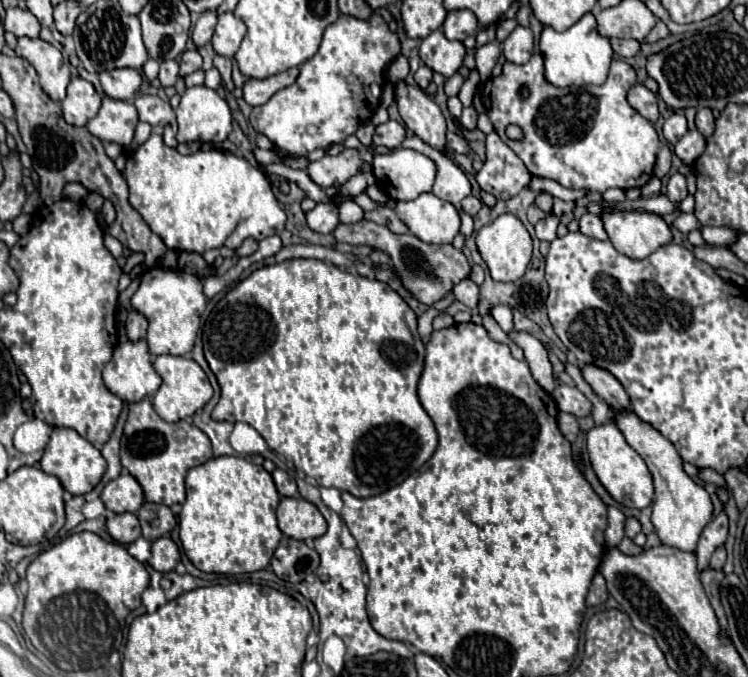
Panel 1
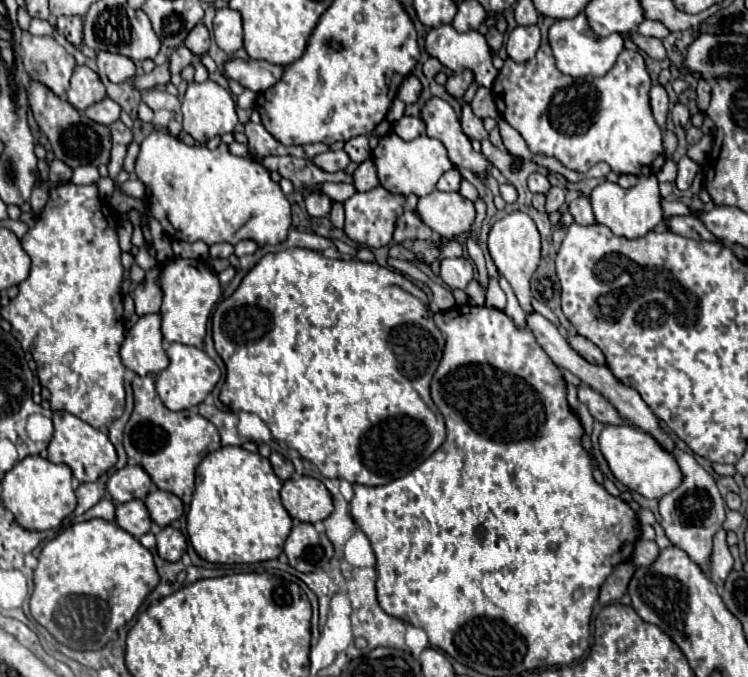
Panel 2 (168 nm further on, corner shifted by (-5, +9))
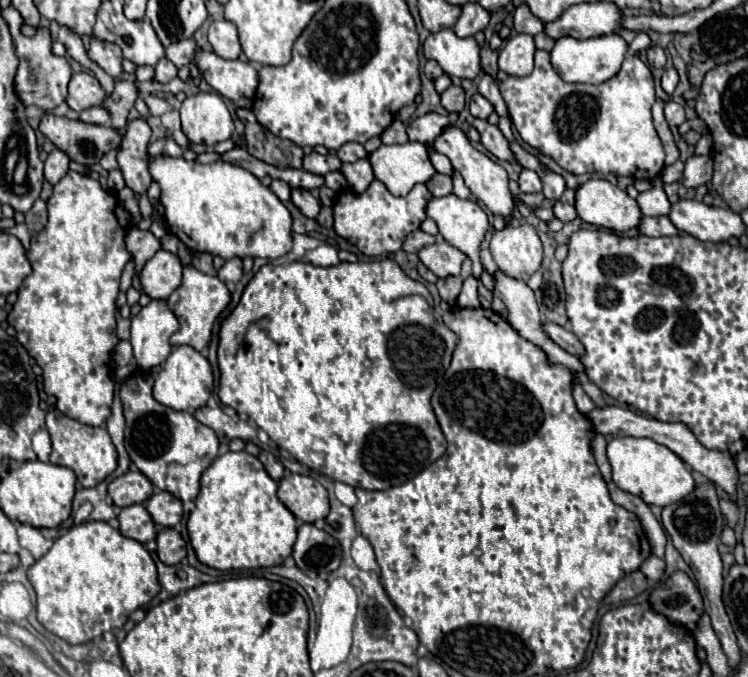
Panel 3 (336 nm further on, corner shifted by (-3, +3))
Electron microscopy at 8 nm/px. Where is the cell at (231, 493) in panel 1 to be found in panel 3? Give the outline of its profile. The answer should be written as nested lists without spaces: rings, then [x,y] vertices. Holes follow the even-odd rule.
[[[226,452],[218,456],[212,466],[202,474],[202,488],[196,498],[196,508],[188,518],[188,534],[198,560],[218,570],[240,570],[240,568],[266,568],[282,564],[296,542],[296,518],[276,496],[278,484],[268,476],[262,462],[248,452]]]

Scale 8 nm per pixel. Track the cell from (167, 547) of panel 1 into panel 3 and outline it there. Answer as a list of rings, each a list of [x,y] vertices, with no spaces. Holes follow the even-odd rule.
[[[164,528],[158,538],[158,558],[168,564],[168,566],[174,566],[178,562],[182,562],[186,558],[186,542],[182,540],[180,532],[176,532],[174,528]]]

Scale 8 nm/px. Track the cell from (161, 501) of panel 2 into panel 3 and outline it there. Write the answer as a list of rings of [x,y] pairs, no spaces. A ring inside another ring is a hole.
[[[162,490],[146,502],[146,510],[150,512],[152,520],[160,526],[176,526],[182,518],[182,502],[170,492]]]

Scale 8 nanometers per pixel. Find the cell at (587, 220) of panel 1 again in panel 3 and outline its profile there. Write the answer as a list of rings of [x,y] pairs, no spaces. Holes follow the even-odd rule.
[[[554,202],[554,208],[552,208],[554,216],[562,222],[570,222],[576,218],[576,208],[572,204],[564,204],[564,202]]]

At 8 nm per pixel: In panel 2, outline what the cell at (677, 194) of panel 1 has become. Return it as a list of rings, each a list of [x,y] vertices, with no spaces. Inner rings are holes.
[[[688,156],[680,158],[680,162],[678,162],[678,178],[676,178],[678,190],[688,190],[694,176],[698,174],[698,170],[700,170],[700,166],[696,162],[692,162]]]

